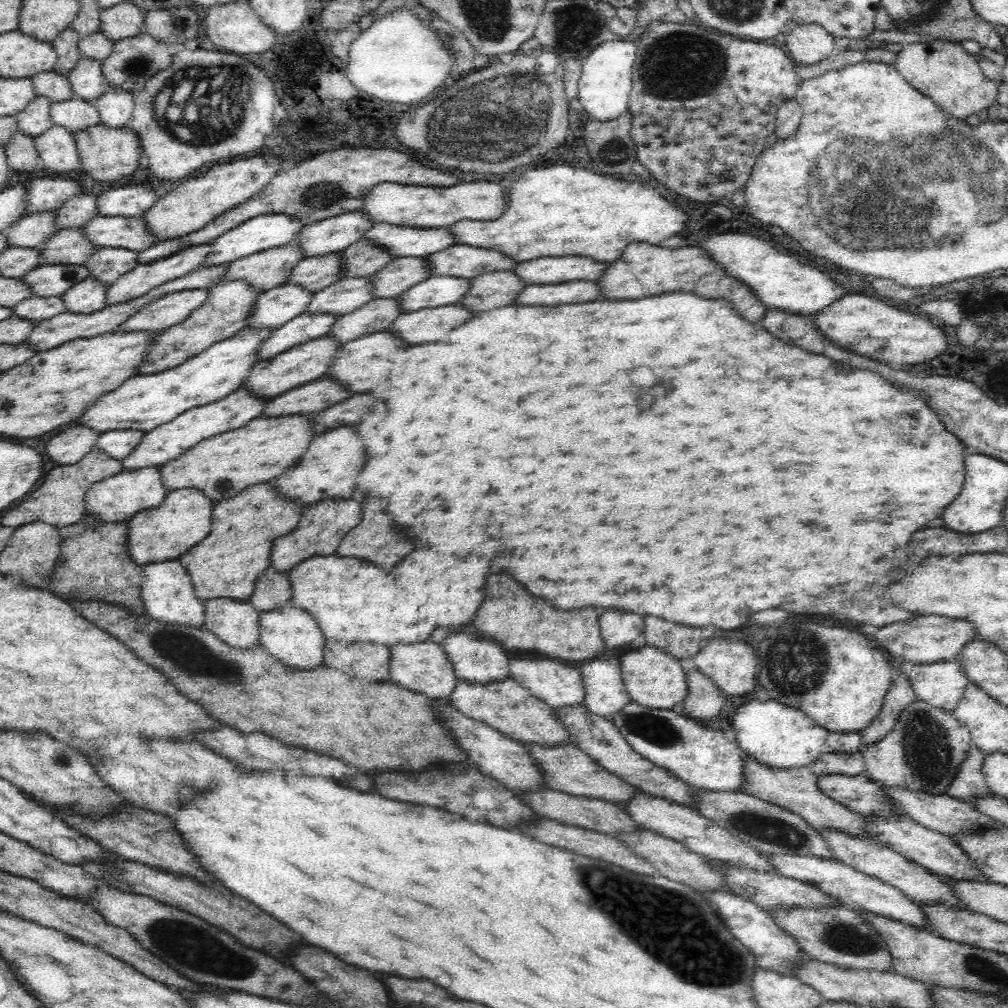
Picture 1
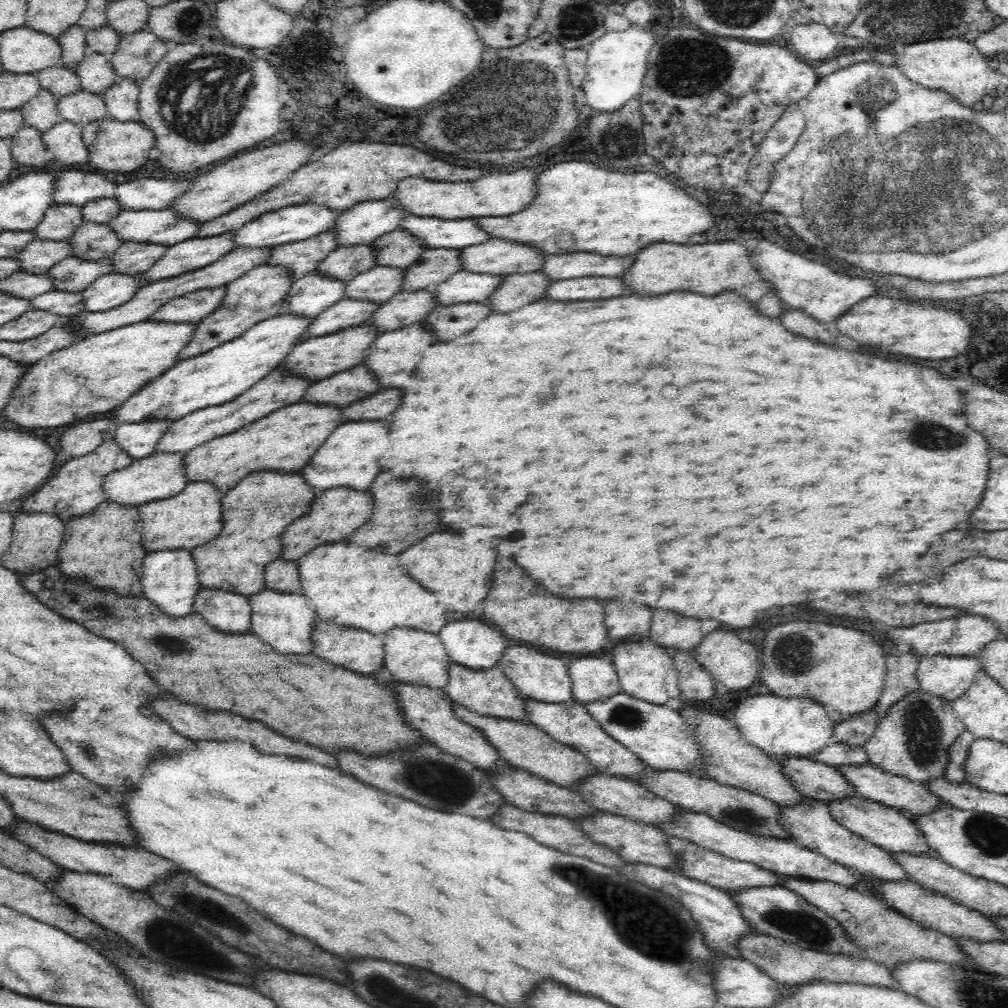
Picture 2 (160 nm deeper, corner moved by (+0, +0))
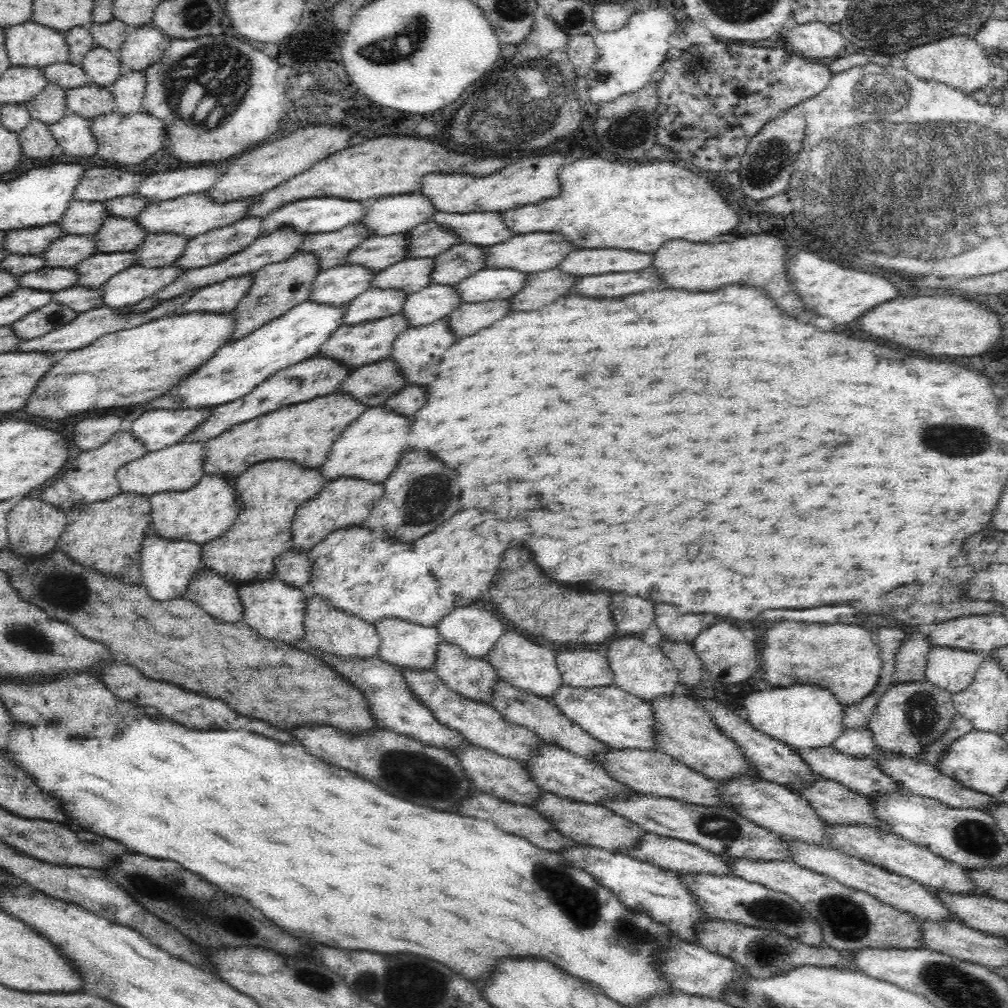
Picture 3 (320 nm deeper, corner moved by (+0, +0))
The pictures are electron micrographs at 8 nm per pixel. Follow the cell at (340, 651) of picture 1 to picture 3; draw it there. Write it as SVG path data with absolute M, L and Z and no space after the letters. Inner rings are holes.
M316 593L304 601L306 601L306 607L302 618L303 637L314 648L322 652L329 652L334 656L357 656L358 658L377 656L380 637L378 637L373 624L336 609L329 600L318 596Z

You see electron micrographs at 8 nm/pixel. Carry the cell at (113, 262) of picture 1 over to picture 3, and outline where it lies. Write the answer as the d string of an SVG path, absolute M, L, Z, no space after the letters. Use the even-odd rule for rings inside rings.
M152 232L146 235L145 241L135 248L136 264L158 268L174 264L184 252L189 236L171 232Z

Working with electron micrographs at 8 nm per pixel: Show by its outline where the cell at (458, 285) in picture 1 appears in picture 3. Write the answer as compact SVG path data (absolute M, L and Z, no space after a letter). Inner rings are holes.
M486 268L462 279L456 287L463 302L468 304L509 300L526 286L527 276L514 268Z

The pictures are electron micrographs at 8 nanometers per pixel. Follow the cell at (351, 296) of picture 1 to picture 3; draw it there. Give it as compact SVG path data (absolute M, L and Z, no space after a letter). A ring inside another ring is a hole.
M435 257L404 259L381 270L373 278L371 286L416 293L434 283L434 270Z

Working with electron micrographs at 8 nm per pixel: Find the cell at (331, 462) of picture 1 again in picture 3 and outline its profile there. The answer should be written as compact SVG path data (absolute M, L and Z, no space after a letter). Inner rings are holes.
M378 406L378 408L370 408L366 410L356 422L352 422L344 434L334 442L330 454L328 454L328 460L326 464L322 466L322 472L328 480L334 480L338 476L352 476L352 478L360 478L360 480L366 480L366 482L384 482L388 478L388 474L392 474L392 470L398 466L402 454L404 454L404 448L402 444L406 442L406 434L410 430L410 420L402 414L394 414L394 412L388 412L386 408Z

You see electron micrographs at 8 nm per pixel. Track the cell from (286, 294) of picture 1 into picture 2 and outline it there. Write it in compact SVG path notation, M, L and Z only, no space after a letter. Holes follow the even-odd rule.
M315 271L295 280L289 288L284 312L314 319L345 296L346 282Z

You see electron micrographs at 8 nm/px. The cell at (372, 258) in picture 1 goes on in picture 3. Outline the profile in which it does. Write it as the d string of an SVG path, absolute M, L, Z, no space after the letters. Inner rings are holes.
M432 220L409 230L407 237L409 258L435 257L462 242L459 234L446 224L437 224Z

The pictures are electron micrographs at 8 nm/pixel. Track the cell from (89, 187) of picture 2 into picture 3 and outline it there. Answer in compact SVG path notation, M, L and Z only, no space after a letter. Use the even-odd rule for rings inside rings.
M113 167L88 169L75 188L74 199L78 201L104 202L134 195L138 185L150 175L146 172L132 173Z

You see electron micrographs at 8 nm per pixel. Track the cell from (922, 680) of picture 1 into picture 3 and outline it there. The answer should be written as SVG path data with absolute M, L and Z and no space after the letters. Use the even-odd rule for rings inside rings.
M950 646L932 647L927 657L926 682L952 694L970 685L984 660L981 653Z

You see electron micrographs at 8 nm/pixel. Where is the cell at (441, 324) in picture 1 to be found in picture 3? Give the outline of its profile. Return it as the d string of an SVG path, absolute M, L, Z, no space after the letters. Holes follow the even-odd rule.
M496 299L479 303L462 303L449 314L449 325L456 338L464 338L468 334L476 334L482 328L492 326L504 314L510 312L509 300Z

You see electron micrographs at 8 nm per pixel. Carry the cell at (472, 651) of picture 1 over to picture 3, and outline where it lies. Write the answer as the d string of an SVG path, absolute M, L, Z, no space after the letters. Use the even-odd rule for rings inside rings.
M475 603L454 608L436 627L444 640L474 658L485 658L505 631L494 612Z

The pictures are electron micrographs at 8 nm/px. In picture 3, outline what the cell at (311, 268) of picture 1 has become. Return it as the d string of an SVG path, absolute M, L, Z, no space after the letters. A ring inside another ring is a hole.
M407 233L372 236L361 242L348 255L347 262L359 264L368 270L384 270L409 258Z

